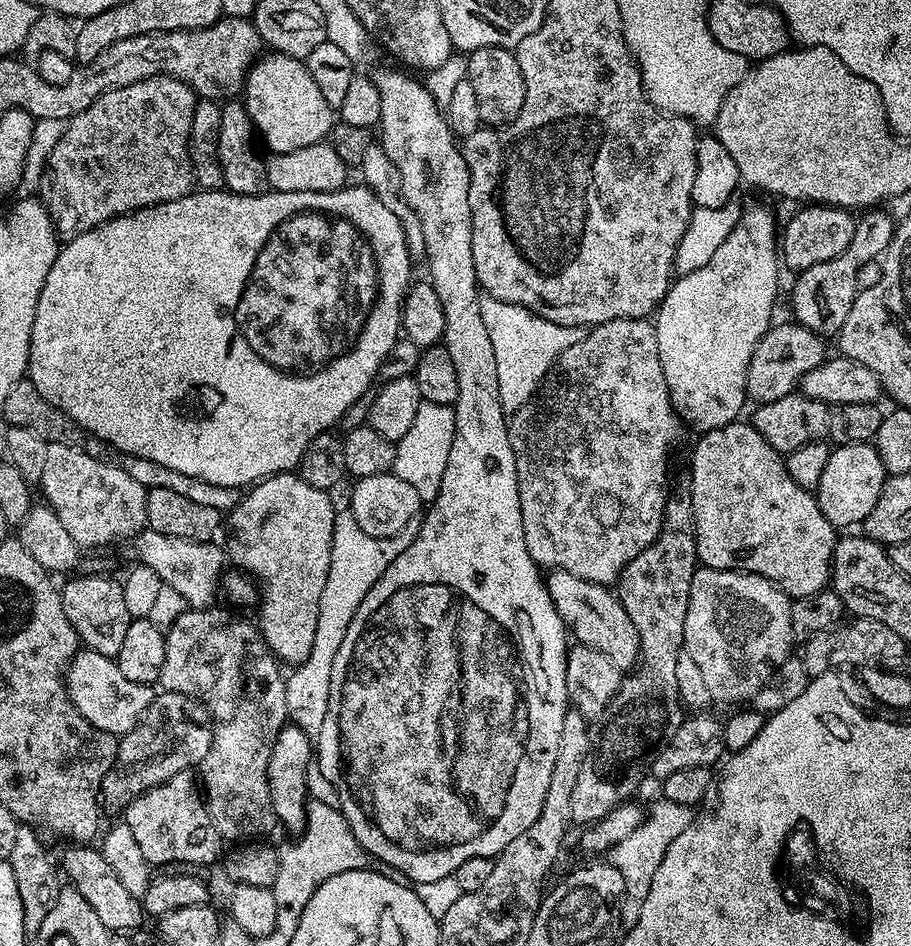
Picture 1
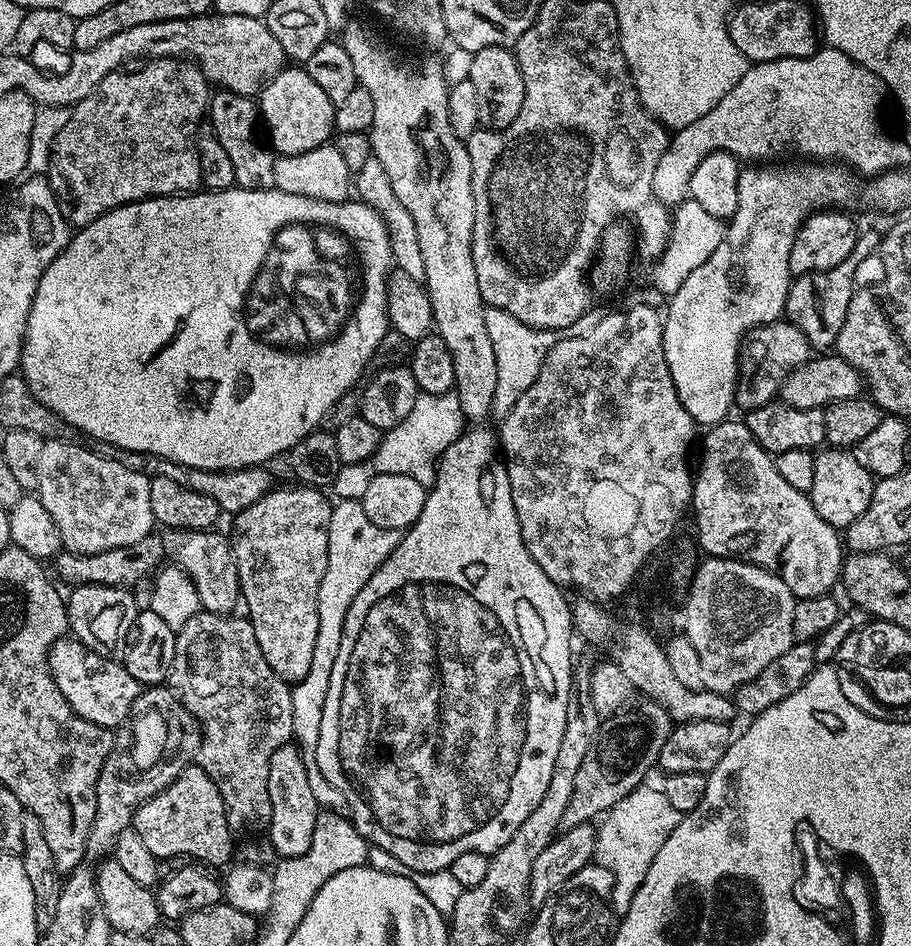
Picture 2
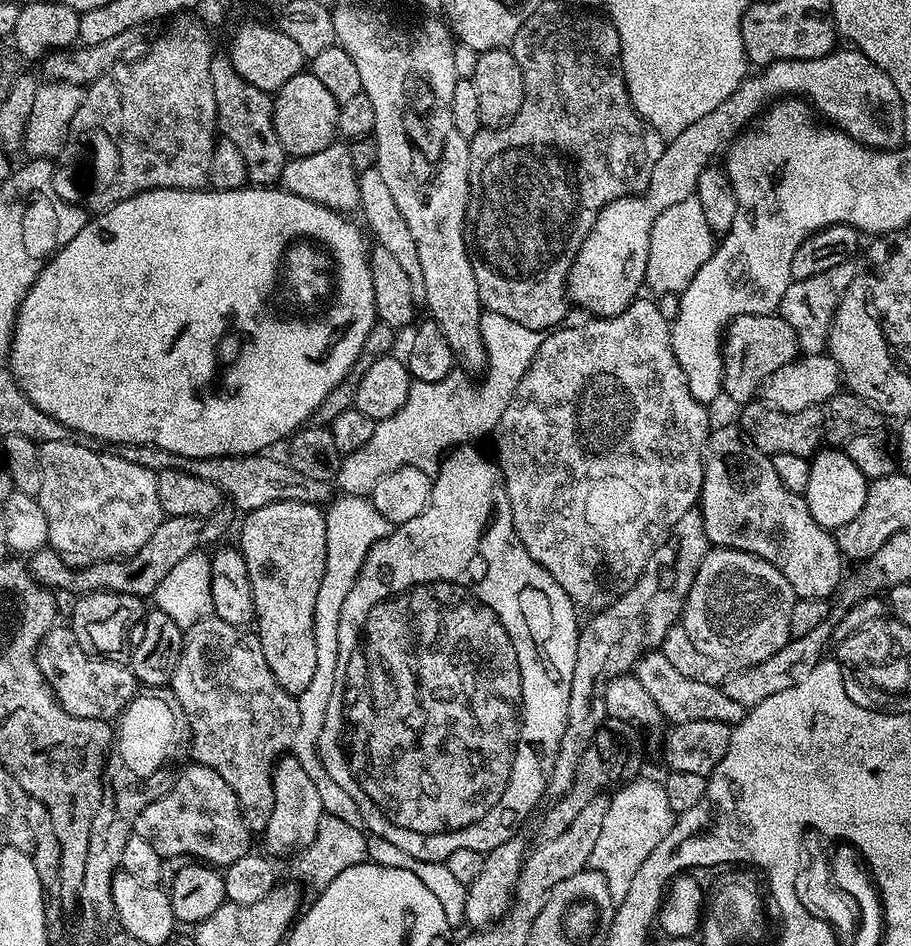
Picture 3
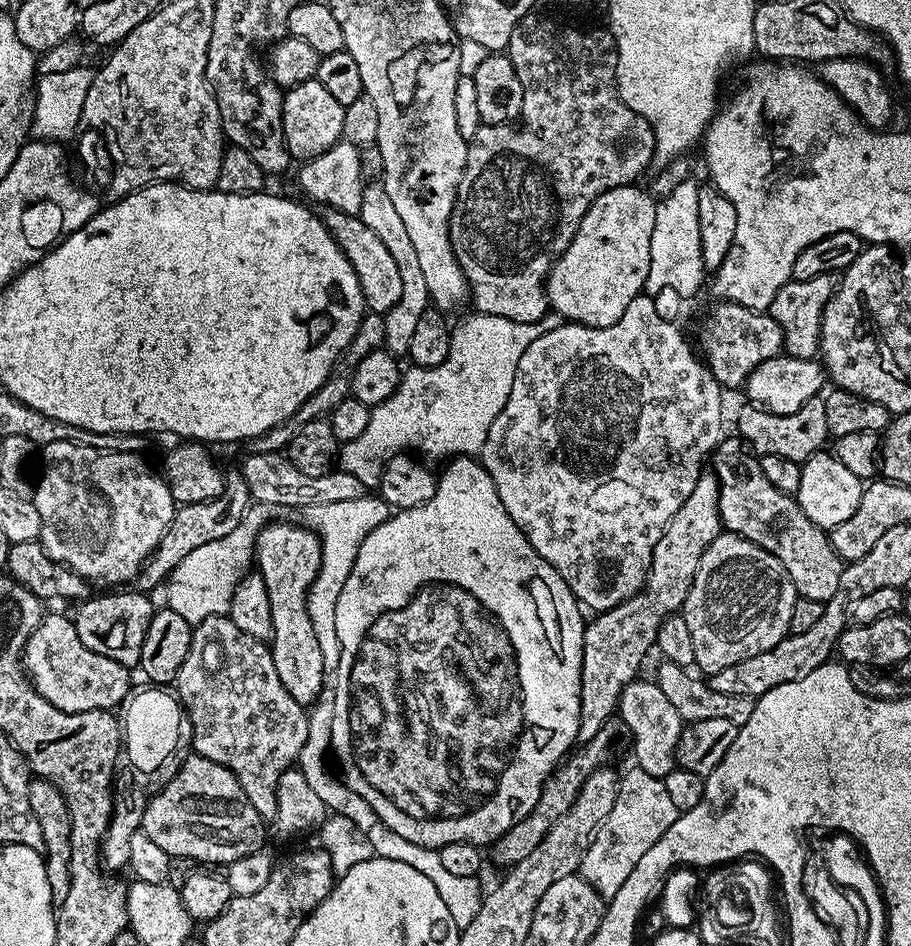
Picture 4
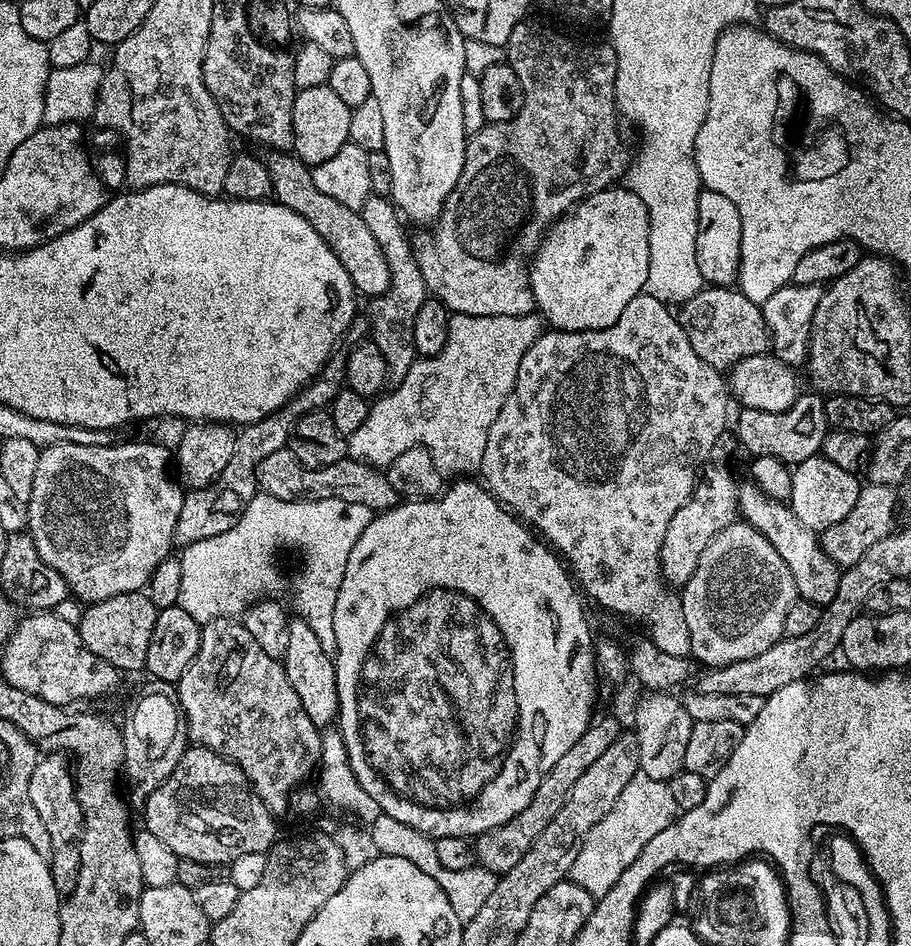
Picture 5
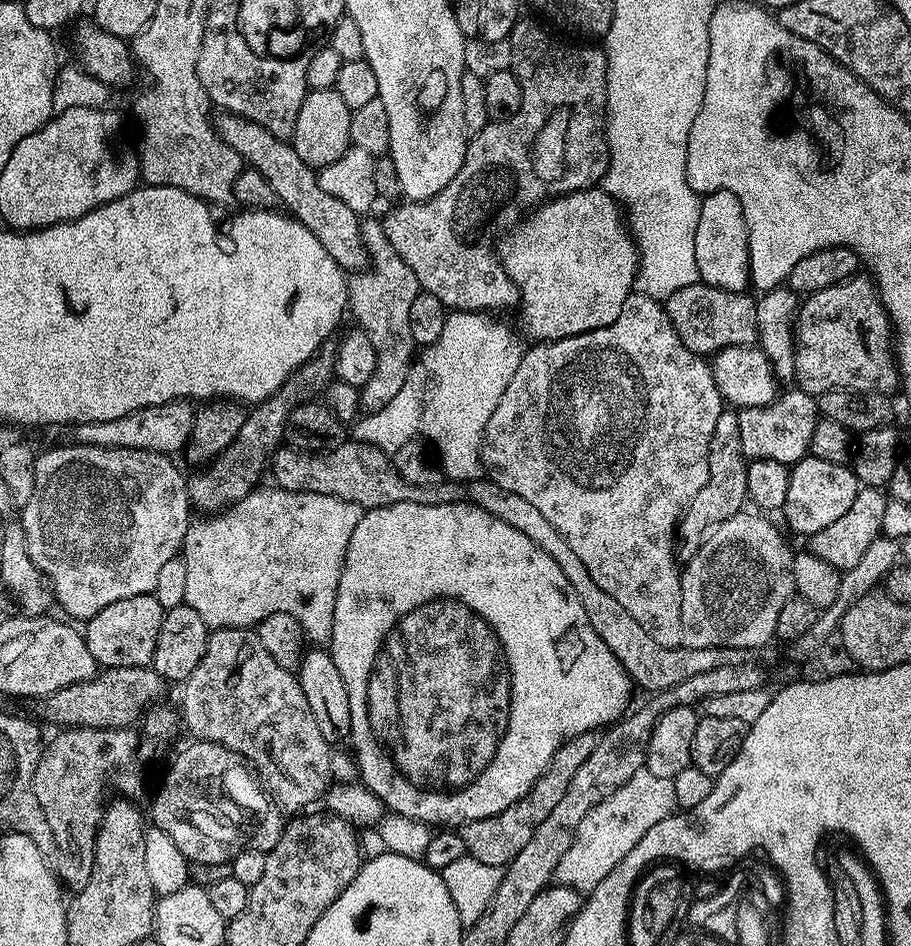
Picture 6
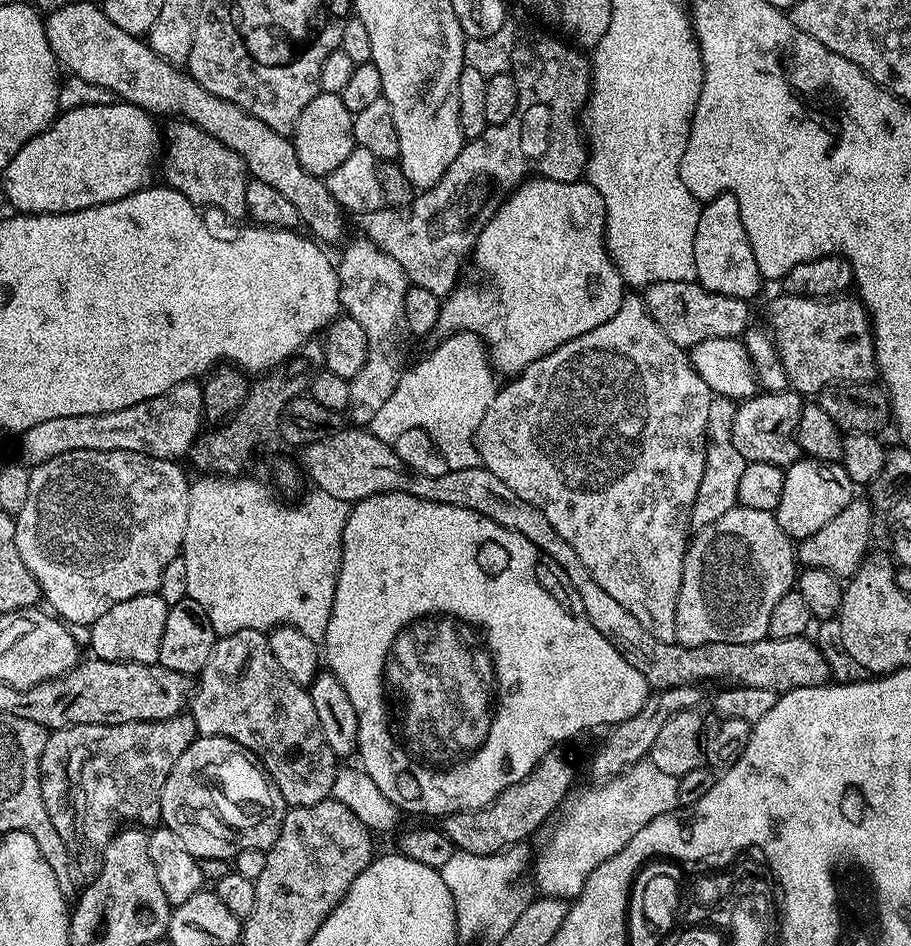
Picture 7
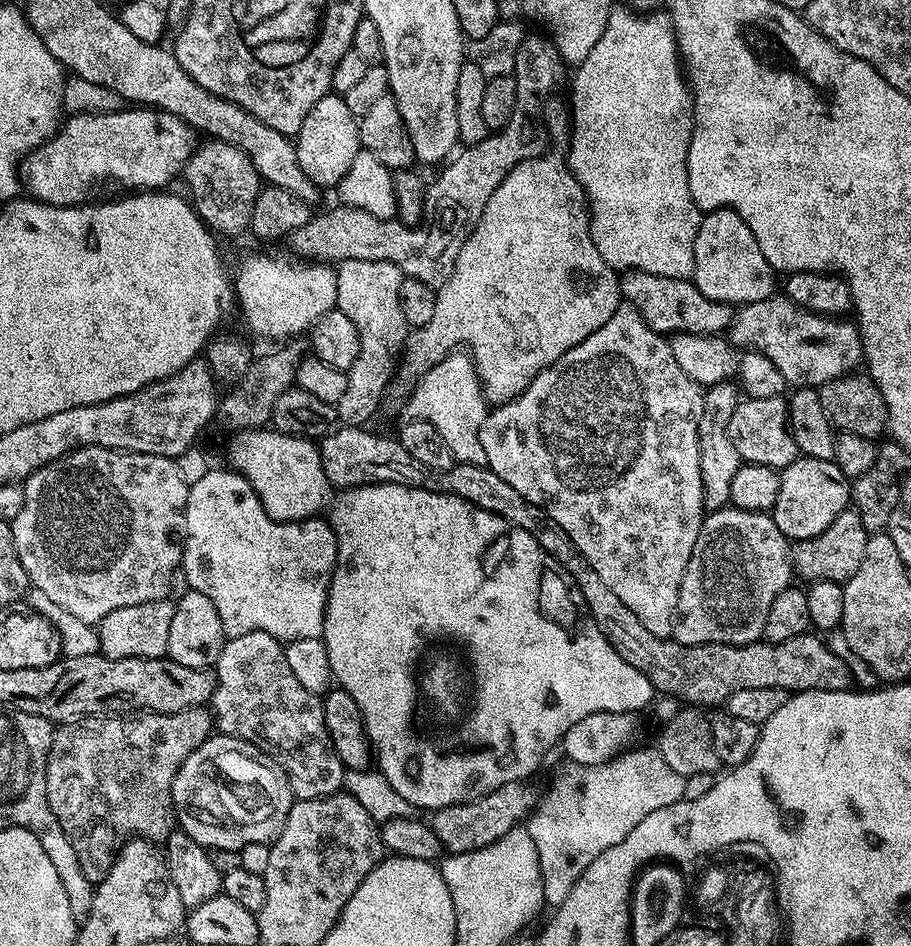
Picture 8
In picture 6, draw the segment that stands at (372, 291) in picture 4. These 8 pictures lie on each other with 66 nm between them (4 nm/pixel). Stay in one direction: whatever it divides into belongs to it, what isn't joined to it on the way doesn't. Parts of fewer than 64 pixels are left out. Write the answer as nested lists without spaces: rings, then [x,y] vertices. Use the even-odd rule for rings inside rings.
[[[221,111],[220,117],[215,117],[216,133],[234,150],[247,167],[256,168],[266,182],[274,190],[277,201],[286,209],[287,215],[294,217],[318,242],[322,242],[324,252],[330,254],[334,262],[348,274],[356,274],[365,267],[366,253],[364,239],[360,229],[361,217],[350,206],[345,206],[341,200],[334,198],[327,190],[318,186],[318,174],[308,163],[303,162],[292,144],[282,136],[270,134],[258,122],[250,122],[241,116],[234,116],[231,112]]]

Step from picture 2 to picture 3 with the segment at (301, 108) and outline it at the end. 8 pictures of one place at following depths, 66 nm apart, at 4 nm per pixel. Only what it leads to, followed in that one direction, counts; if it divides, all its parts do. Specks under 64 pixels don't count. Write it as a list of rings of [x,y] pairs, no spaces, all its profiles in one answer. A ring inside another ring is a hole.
[[[303,70],[297,76],[290,78],[286,86],[274,93],[272,102],[272,117],[274,130],[278,134],[278,142],[282,142],[285,153],[289,157],[318,154],[318,150],[326,150],[337,139],[336,123],[338,110],[334,94],[314,78],[311,70]]]

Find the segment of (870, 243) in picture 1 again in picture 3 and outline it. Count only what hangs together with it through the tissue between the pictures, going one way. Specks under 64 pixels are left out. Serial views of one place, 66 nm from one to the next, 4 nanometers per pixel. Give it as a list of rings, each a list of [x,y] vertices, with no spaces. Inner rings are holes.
[[[855,259],[842,262],[838,266],[830,266],[830,270],[822,270],[822,274],[814,274],[814,278],[793,280],[791,286],[782,294],[782,302],[778,314],[786,322],[790,322],[790,330],[796,335],[797,349],[806,356],[825,355],[828,347],[828,335],[834,322],[834,314],[840,305],[845,290],[858,275]]]

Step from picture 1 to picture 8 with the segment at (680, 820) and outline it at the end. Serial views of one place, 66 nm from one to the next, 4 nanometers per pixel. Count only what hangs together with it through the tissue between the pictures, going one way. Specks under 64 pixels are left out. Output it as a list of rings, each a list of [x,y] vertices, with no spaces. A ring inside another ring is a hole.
[[[636,748],[633,752],[625,751],[623,754],[607,760],[604,764],[574,764],[564,762],[564,765],[552,776],[552,785],[548,793],[539,797],[538,803],[532,809],[532,815],[526,821],[526,827],[530,838],[534,842],[534,850],[538,850],[538,862],[542,876],[542,894],[545,905],[555,906],[566,902],[566,894],[578,882],[578,878],[602,854],[602,850],[610,850],[646,814],[654,814],[662,806],[670,806],[678,802],[684,795],[685,777],[678,772],[672,772],[670,766],[660,757],[659,751],[648,748]]]

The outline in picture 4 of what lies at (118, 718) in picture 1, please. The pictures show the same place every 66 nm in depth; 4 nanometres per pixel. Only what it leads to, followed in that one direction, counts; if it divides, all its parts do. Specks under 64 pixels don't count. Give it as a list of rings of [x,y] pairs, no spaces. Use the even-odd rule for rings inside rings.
[[[45,615],[24,646],[22,667],[24,675],[50,706],[70,714],[116,710],[130,695],[129,669],[114,662],[114,658],[106,658],[106,654],[94,654],[78,638],[75,623],[69,617],[67,620],[64,616]]]

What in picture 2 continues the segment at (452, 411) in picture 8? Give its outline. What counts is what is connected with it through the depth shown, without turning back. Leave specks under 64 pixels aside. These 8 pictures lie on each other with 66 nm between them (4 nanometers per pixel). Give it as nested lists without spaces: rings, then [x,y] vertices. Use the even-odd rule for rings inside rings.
[[[485,307],[486,330],[490,333],[490,342],[494,342],[494,358],[498,358],[498,390],[494,390],[492,403],[495,415],[504,417],[512,409],[514,402],[530,390],[534,378],[538,378],[538,370],[542,370],[542,362],[546,354],[556,345],[556,332],[548,332],[545,328],[531,328],[526,322],[518,322],[514,314],[506,314],[506,310]],[[420,395],[414,402],[414,410],[406,414],[406,418],[398,426],[387,429],[380,437],[380,445],[371,460],[365,464],[341,464],[338,478],[330,486],[336,491],[335,499],[360,500],[366,494],[366,486],[378,474],[406,474],[418,478],[425,486],[436,481],[436,465],[440,455],[454,443],[461,434],[461,425],[436,424],[437,397]]]

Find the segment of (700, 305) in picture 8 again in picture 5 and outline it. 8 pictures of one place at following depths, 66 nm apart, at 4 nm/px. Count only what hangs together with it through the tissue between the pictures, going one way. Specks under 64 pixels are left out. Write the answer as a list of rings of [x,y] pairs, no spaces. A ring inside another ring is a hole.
[[[705,286],[694,298],[690,298],[678,312],[678,319],[684,328],[694,354],[702,358],[717,372],[727,373],[742,358],[768,352],[768,327],[761,305],[750,302],[746,294],[732,286]]]

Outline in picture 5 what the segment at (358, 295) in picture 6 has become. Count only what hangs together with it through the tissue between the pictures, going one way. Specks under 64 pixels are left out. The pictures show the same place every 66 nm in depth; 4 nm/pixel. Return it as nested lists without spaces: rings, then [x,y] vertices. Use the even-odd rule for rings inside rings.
[[[373,194],[370,198],[366,198],[359,214],[361,218],[368,221],[370,234],[378,238],[378,247],[386,257],[386,266],[390,266],[390,286],[382,295],[371,301],[370,338],[378,346],[378,350],[382,350],[382,358],[386,358],[389,377],[398,382],[418,358],[414,346],[414,318],[422,302],[429,295],[429,291],[424,284],[422,270],[418,270],[416,253],[412,250],[409,237],[407,235],[404,237],[399,222],[392,220],[398,216],[398,209],[391,199],[388,196]]]

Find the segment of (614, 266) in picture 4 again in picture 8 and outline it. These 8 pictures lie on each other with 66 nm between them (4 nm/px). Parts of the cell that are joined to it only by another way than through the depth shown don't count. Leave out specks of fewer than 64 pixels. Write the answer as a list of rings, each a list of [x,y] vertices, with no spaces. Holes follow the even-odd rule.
[[[552,152],[521,160],[490,194],[476,229],[460,247],[451,272],[439,285],[434,318],[426,326],[409,331],[398,364],[399,375],[415,381],[449,352],[464,346],[460,344],[468,344],[484,399],[492,406],[504,404],[526,390],[532,379],[562,358],[566,350],[610,322],[622,303],[620,281],[617,269],[602,262],[602,254],[594,246],[584,187],[572,175],[565,157]]]

